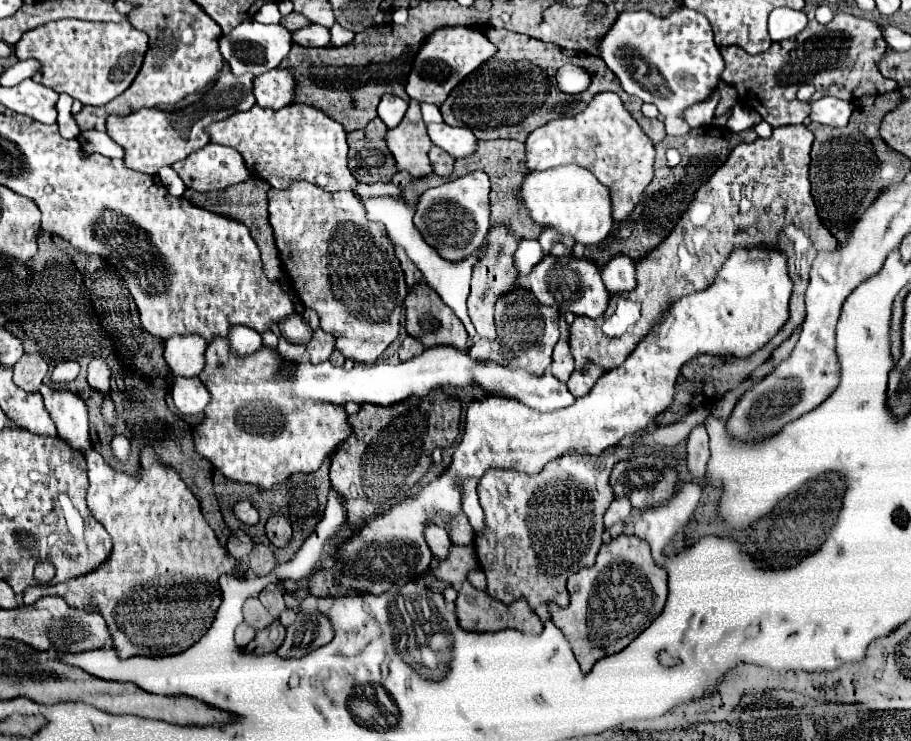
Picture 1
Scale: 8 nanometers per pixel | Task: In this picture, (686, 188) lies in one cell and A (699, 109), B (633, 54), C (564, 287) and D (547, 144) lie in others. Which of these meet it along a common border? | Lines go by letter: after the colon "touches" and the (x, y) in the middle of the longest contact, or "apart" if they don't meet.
A: touches (700, 126)
B: touches (679, 135)
C: touches (584, 258)
D: touches (644, 188)

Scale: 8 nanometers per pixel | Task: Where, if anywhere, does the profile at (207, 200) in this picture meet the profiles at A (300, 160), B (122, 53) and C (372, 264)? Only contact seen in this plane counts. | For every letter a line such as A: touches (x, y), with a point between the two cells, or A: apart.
A: touches (262, 180)
B: apart
C: touches (272, 229)

